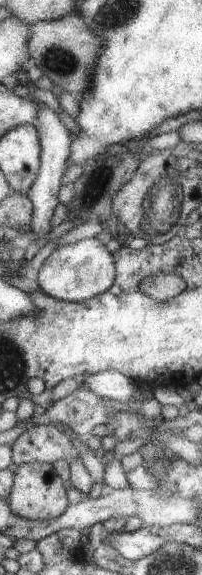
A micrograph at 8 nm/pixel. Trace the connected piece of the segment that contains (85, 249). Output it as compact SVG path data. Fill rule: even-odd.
M86 238L52 251L39 270L39 288L63 302L80 303L91 300L113 288L117 278L114 254L98 238Z

